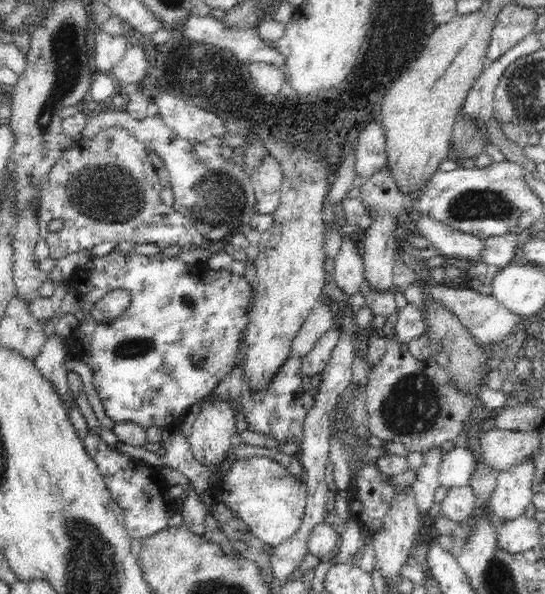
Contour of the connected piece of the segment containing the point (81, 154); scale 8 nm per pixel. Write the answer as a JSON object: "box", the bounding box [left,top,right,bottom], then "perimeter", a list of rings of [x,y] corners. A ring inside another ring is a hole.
{"box":[37,126,213,260],"perimeter":[[[110,126],[100,130],[94,138],[81,138],[77,140],[70,148],[64,150],[63,156],[54,164],[52,170],[49,172],[46,178],[46,183],[43,184],[40,192],[40,202],[38,204],[37,219],[39,224],[39,238],[47,242],[49,246],[49,257],[54,260],[58,260],[67,254],[85,252],[88,253],[94,246],[101,242],[135,242],[136,244],[156,244],[162,249],[168,246],[176,244],[176,246],[191,246],[191,248],[210,248],[213,242],[205,237],[182,213],[173,209],[173,207],[166,206],[160,200],[160,191],[162,186],[158,180],[157,169],[152,165],[152,161],[148,157],[147,148],[140,142],[137,141],[130,133],[124,128],[119,126]],[[52,220],[62,220],[62,226],[56,232],[50,232],[48,230],[48,222]]]}

